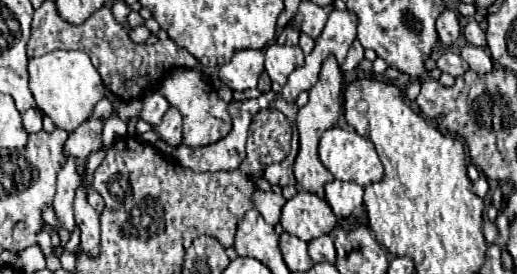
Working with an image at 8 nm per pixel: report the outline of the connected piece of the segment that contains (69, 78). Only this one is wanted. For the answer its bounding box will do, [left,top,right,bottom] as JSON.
[29,51,105,131]

